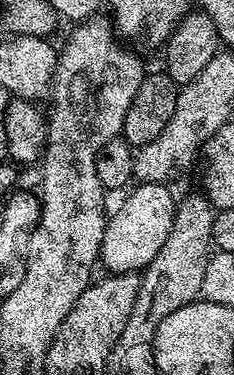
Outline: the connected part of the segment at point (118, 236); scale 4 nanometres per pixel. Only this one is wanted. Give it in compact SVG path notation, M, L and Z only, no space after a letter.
M138 182L125 195L127 198L119 204L118 211L115 214L113 211L107 217L100 262L101 265L104 264L107 266L107 271L110 274L133 274L135 272L141 272L154 259L156 252L160 252L160 247L164 245L164 240L168 240L168 232L172 232L176 194L173 194L170 190L173 189L164 182Z

